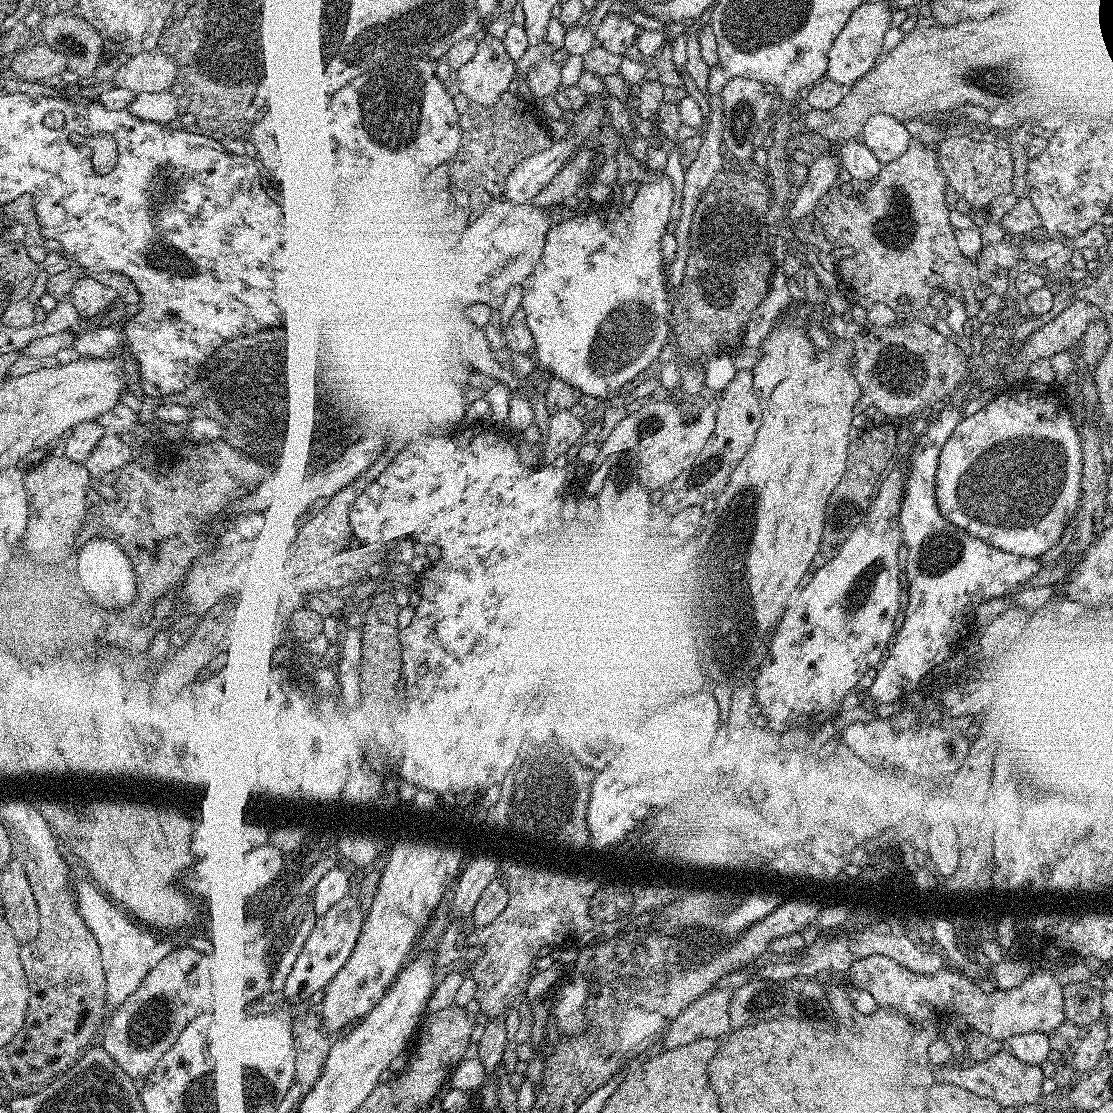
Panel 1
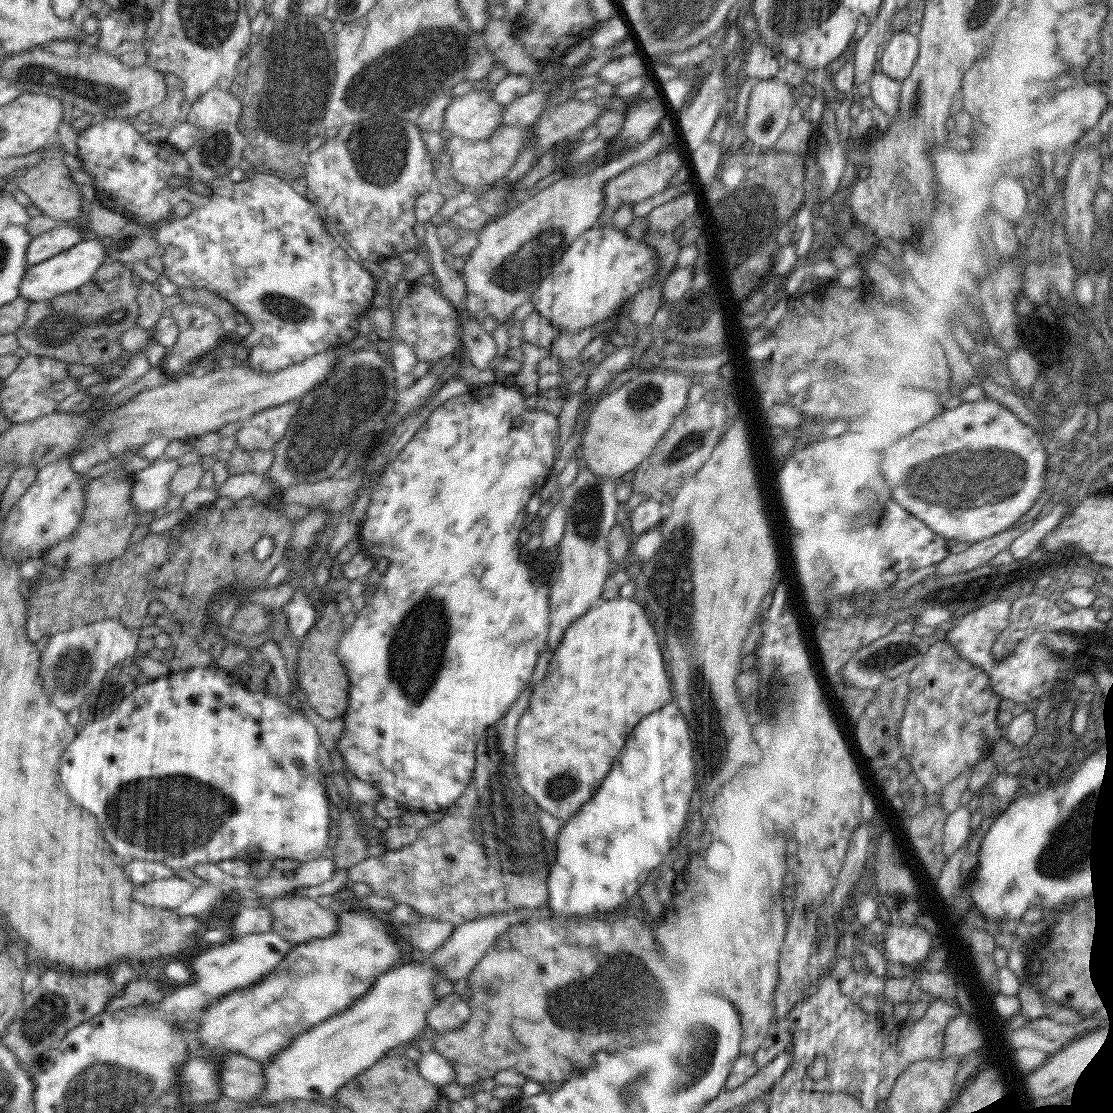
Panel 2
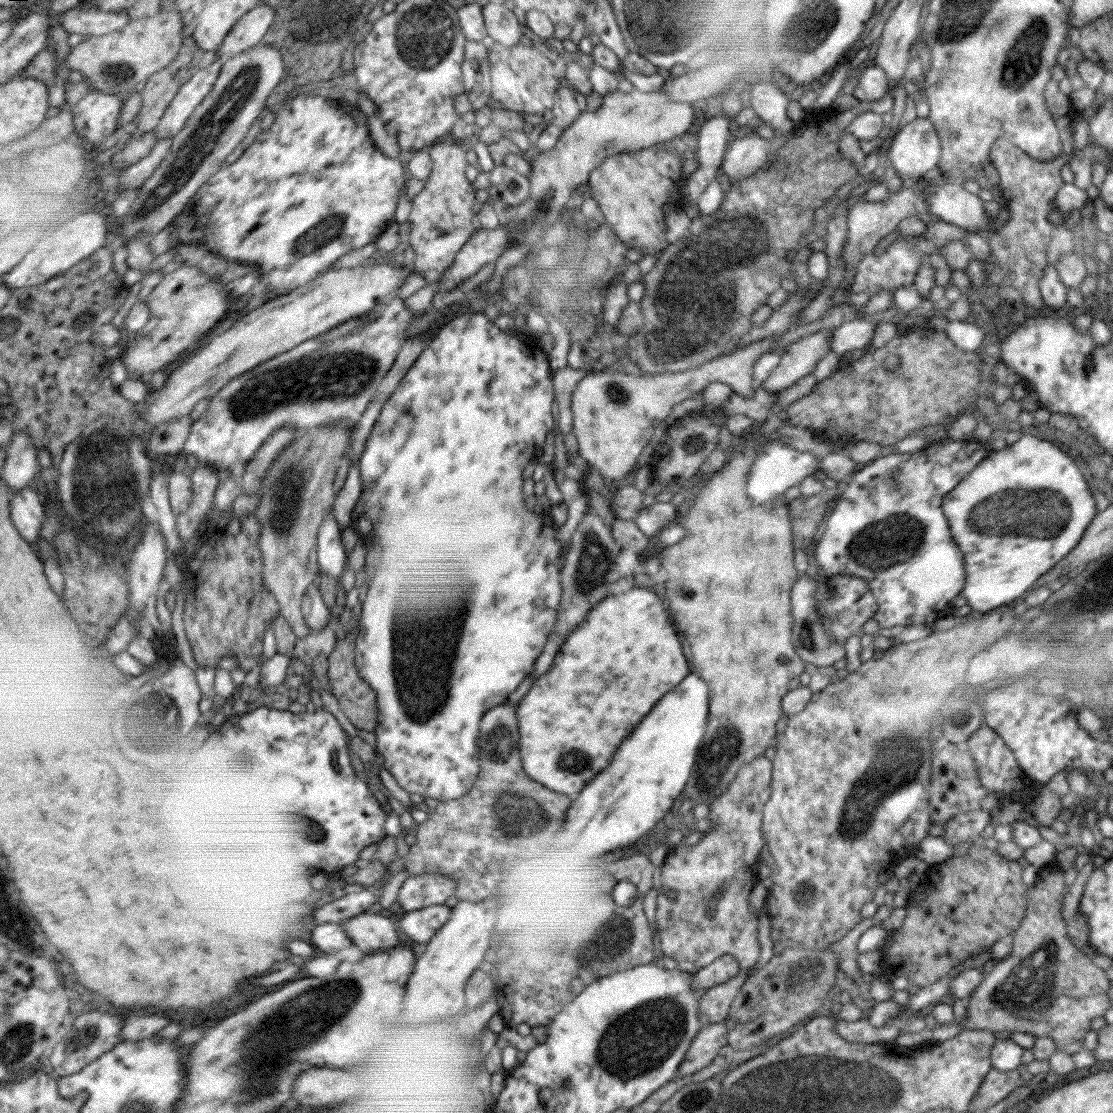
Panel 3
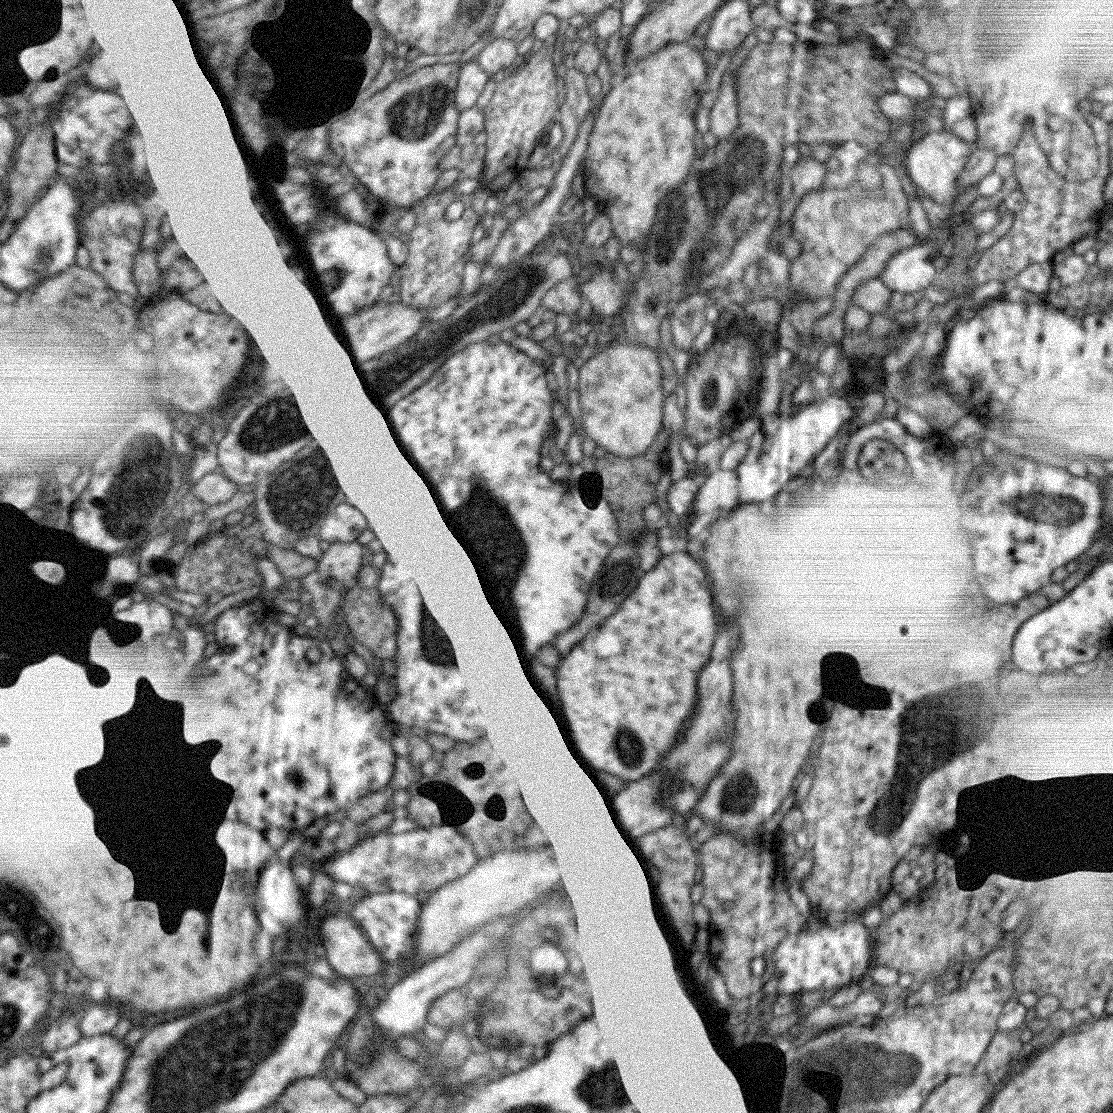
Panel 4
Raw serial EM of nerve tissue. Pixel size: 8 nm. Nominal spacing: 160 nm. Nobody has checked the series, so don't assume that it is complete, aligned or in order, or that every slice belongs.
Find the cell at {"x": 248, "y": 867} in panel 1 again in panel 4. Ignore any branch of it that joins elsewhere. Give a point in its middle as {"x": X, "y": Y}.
{"x": 229, "y": 846}

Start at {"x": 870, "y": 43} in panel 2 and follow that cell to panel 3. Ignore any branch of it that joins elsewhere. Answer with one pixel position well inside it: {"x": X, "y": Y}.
{"x": 900, "y": 32}

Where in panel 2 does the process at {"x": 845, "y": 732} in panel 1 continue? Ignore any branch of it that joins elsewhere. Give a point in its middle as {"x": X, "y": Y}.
{"x": 888, "y": 657}

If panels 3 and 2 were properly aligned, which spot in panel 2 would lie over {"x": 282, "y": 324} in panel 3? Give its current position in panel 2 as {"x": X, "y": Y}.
{"x": 293, "y": 373}

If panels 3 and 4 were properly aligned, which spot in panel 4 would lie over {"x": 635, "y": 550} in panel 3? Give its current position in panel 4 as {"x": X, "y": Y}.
{"x": 662, "y": 528}

